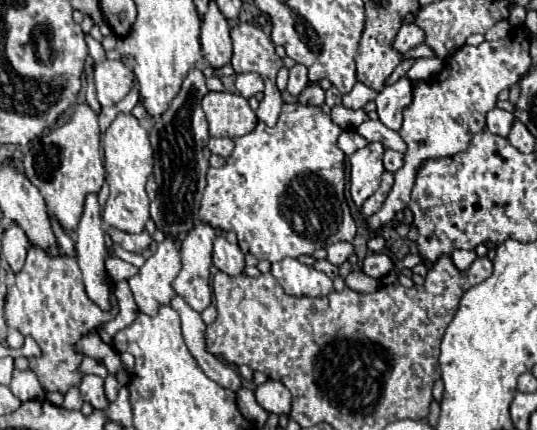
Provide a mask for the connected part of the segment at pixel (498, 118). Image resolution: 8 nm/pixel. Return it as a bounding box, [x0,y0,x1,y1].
[488,108,514,136]

